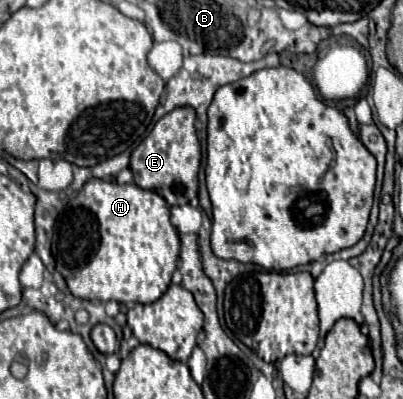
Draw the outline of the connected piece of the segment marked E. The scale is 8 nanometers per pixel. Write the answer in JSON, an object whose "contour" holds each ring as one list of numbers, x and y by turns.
{"contour":[[175,108,165,114,151,134,131,152,131,172,135,176,135,184,157,192,167,200,169,206,183,206,197,198,197,174,201,164,201,144,195,132,197,112,193,108]]}

